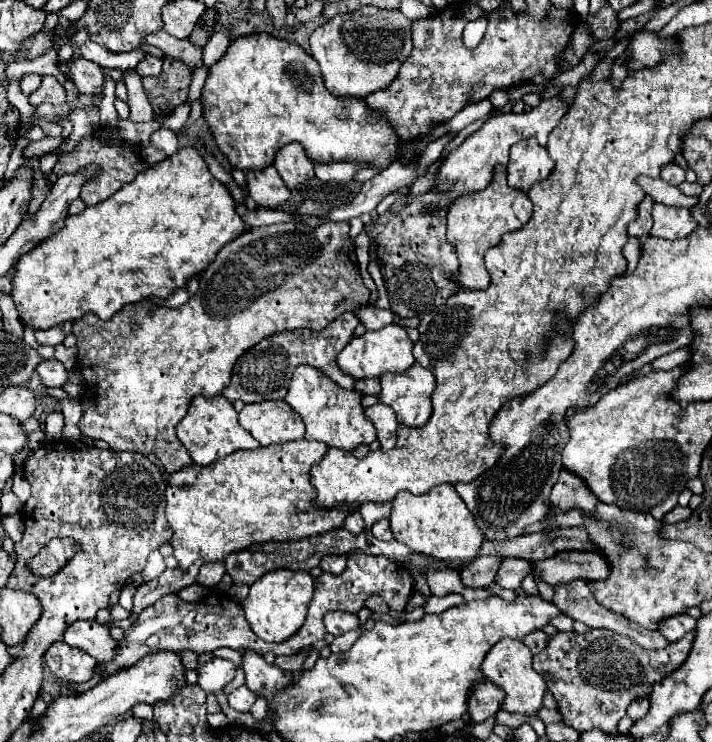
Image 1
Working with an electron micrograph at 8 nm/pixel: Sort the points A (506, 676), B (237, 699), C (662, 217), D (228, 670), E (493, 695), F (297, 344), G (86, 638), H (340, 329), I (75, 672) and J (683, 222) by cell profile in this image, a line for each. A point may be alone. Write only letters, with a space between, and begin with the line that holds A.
A
B
C J
D
E
F H
G
I

